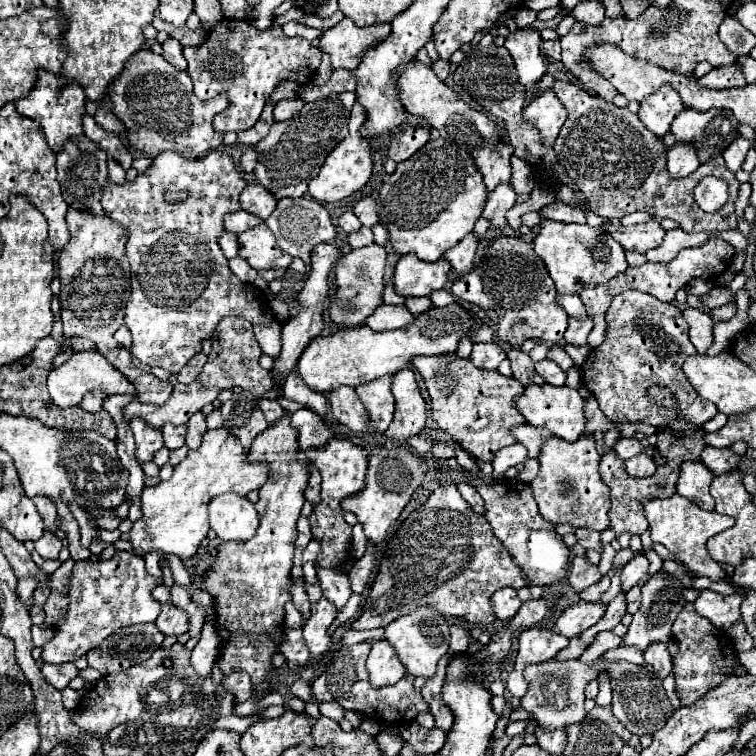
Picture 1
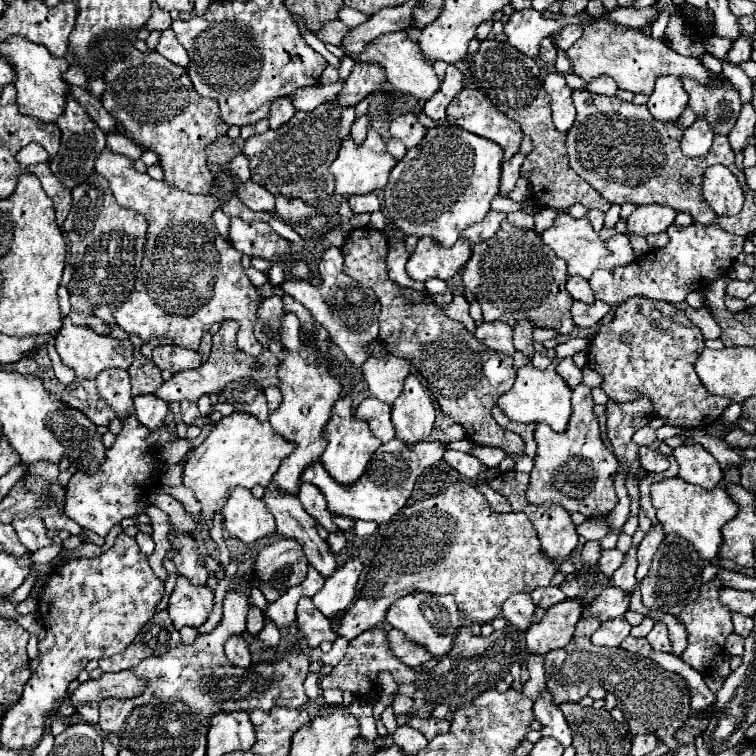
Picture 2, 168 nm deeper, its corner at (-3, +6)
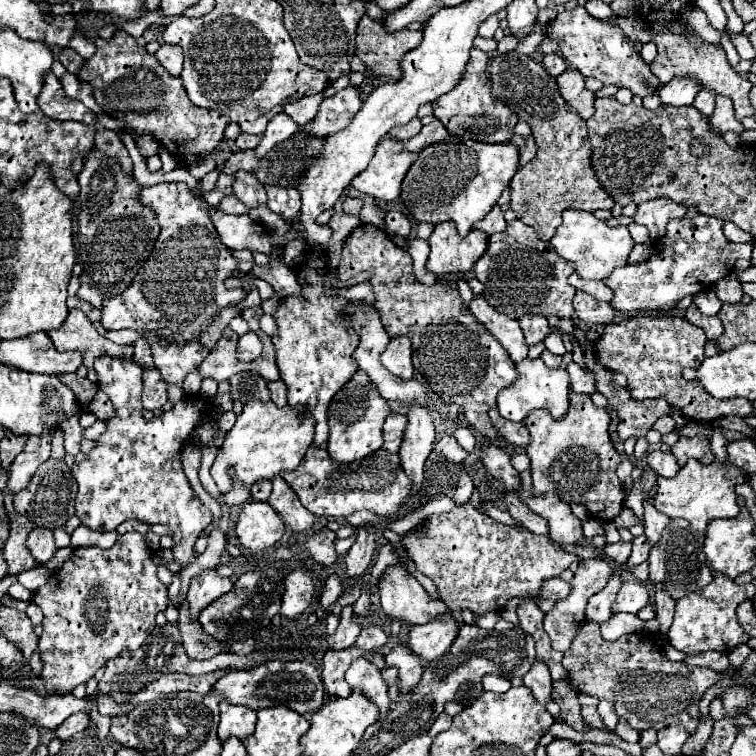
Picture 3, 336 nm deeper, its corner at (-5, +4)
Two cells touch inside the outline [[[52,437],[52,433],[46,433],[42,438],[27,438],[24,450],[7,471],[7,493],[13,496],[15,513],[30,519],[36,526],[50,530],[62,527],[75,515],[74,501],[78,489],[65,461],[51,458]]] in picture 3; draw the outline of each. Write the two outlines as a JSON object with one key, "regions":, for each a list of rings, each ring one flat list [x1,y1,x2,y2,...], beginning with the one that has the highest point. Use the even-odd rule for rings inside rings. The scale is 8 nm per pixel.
{"regions":[[[46,433,42,435,42,438,35,438,35,436,27,438,24,450,17,455,16,459,12,462,10,470,7,471,7,493,15,496,20,491,23,491,30,484,32,476,37,471,37,467,40,467,42,463,51,458,52,437,52,433]],[[49,458,37,467,30,484,13,496,13,508,18,516,30,519,36,526,53,530,65,525,75,515,74,501,77,495,77,482,71,475,71,468,59,459]]]}

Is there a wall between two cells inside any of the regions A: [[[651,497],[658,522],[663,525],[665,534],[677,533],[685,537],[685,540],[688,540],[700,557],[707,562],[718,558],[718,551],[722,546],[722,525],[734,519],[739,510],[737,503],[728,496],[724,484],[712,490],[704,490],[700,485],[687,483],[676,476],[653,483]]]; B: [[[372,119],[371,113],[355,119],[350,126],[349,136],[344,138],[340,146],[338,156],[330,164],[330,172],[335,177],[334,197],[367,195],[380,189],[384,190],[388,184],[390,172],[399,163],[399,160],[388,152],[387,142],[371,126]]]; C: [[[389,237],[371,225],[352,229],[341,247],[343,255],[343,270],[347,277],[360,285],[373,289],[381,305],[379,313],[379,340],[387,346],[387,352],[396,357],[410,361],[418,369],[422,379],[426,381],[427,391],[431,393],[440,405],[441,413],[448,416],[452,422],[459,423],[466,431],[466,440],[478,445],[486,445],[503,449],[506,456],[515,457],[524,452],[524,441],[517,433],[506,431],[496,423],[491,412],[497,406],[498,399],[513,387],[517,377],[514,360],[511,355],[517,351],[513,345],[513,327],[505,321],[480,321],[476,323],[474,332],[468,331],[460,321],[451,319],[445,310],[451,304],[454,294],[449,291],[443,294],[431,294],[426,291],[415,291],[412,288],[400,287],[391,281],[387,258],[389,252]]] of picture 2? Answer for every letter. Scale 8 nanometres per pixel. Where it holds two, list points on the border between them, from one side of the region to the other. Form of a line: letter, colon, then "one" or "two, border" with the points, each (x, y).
A: one
B: two, border (370, 125), (364, 140), (360, 144), (357, 144), (348, 136)
C: two, border (473, 332), (472, 334), (481, 343), (510, 356)

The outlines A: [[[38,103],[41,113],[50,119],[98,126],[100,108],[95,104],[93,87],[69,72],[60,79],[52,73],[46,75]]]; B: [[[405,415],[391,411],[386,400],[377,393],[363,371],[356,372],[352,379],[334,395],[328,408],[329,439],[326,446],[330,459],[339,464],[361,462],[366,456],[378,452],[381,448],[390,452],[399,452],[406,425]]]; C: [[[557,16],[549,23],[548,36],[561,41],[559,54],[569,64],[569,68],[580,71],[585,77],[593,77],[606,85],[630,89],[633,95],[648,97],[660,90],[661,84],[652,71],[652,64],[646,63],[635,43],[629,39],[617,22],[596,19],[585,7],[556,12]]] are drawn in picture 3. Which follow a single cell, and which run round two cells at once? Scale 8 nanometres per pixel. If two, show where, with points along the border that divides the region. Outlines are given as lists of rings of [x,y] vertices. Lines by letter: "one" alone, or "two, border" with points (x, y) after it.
A: two, border (60, 79), (62, 88), (70, 96), (97, 112)
B: two, border (391, 412), (382, 421), (383, 447)
C: one

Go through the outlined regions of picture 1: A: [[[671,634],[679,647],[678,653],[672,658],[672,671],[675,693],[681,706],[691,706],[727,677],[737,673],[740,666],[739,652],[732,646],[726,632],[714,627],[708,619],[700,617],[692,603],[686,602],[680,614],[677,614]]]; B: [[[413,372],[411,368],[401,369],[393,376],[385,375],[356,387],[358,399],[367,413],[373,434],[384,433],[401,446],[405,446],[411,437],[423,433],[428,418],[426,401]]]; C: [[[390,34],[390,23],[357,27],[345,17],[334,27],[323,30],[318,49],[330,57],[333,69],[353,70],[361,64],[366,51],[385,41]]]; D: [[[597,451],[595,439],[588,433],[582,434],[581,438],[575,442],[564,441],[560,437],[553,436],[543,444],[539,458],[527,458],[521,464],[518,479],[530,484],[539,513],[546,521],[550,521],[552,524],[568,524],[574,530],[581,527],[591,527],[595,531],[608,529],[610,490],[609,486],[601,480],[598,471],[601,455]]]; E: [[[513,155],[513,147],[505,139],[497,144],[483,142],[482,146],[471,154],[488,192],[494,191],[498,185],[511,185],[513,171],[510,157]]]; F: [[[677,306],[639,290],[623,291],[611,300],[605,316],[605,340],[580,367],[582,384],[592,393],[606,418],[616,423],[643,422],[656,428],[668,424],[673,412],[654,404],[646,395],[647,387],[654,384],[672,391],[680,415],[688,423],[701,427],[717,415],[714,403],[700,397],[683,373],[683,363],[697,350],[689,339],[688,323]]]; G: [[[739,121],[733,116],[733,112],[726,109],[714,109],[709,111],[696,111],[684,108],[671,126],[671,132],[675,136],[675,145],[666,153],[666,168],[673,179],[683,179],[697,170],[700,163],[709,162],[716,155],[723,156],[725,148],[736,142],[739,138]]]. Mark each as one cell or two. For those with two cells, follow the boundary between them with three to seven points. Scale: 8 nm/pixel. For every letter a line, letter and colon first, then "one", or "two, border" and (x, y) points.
A: one
B: two, border (392, 376), (393, 418), (384, 431), (385, 433)
C: one
D: two, border (538, 458), (538, 472), (530, 481), (530, 484)
E: one
F: one
G: two, border (675, 144), (677, 142), (688, 143), (701, 162)

